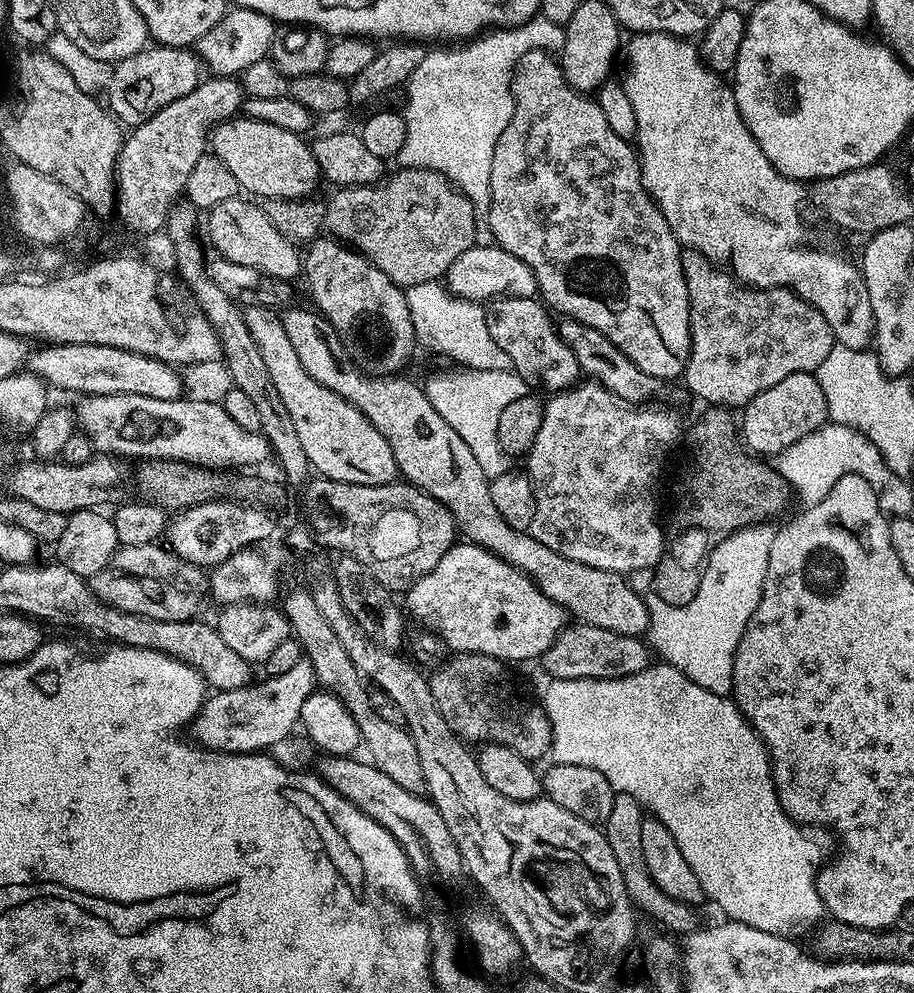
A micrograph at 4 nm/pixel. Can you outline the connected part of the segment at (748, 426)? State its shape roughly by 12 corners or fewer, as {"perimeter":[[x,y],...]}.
{"perimeter":[[799,372],[744,405],[747,451],[775,458],[828,420]]}

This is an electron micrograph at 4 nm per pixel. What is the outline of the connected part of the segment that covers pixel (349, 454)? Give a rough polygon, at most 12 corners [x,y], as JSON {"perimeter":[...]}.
{"perimeter":[[244,321],[306,458],[326,480],[391,484],[390,442],[306,374],[286,326]]}

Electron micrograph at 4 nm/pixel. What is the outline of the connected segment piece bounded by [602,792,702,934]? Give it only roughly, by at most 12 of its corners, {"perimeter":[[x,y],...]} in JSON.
{"perimeter":[[617,792],[602,831],[628,896],[669,933],[701,927],[695,907],[667,896],[642,858],[637,800]]}

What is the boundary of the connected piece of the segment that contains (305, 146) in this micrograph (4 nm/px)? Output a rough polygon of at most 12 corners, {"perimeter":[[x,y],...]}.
{"perimeter":[[243,114],[210,152],[256,198],[303,200],[322,184],[304,136]]}

